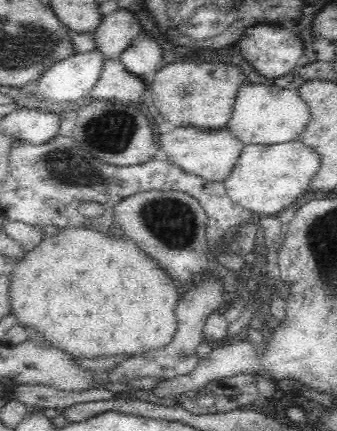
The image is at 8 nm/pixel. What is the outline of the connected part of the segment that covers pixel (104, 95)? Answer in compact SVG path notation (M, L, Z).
M107 59L102 68L101 76L88 96L100 98L100 100L118 100L118 102L130 102L142 96L146 90L144 78L135 76L126 70L120 59Z

